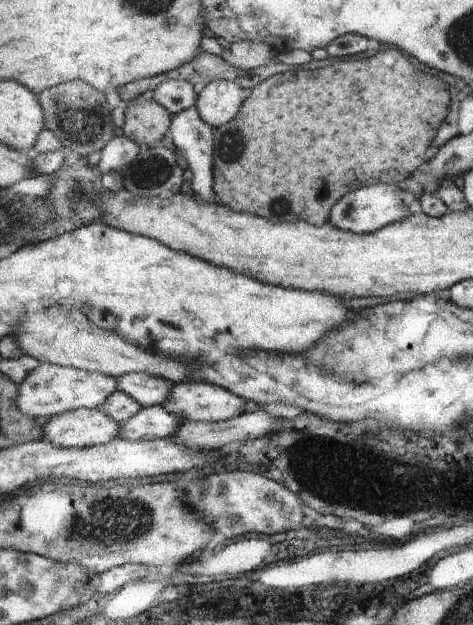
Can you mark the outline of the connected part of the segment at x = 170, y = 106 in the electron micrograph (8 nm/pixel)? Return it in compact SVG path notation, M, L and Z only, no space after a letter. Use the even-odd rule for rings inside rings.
M164 80L154 90L153 100L162 104L162 107L176 115L194 107L197 94L190 82L184 80Z

